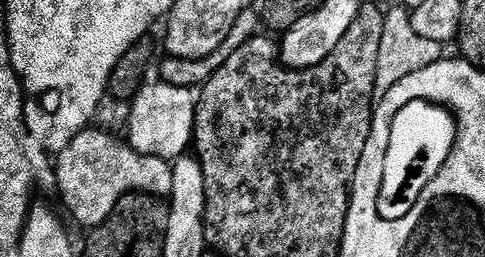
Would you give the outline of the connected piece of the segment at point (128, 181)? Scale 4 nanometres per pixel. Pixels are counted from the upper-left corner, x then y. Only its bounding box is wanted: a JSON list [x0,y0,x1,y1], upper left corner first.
[53,127,173,229]

